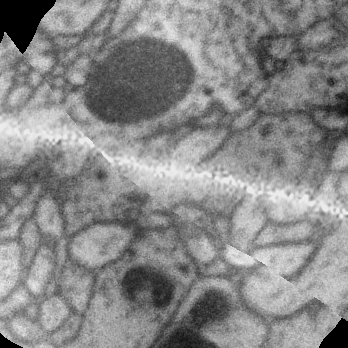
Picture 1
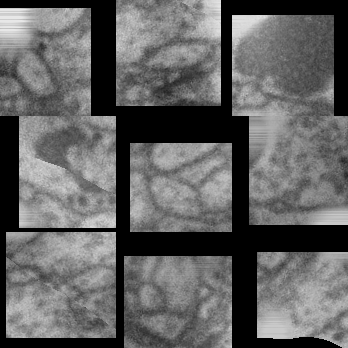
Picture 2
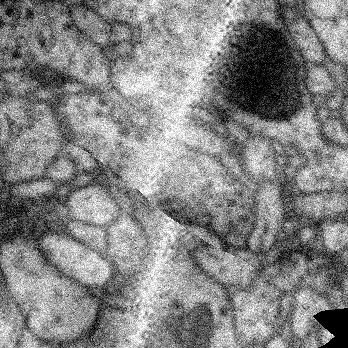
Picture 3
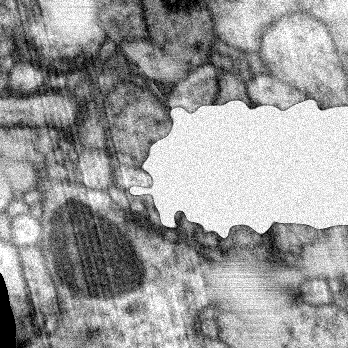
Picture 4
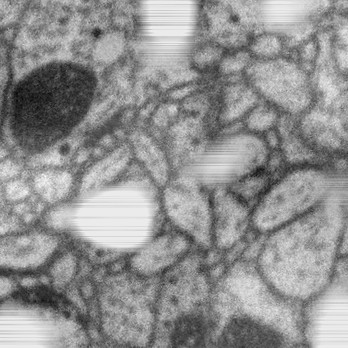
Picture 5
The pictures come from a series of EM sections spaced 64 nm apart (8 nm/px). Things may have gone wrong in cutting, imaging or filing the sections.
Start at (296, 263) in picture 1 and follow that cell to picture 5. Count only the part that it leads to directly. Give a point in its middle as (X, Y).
(301, 189)

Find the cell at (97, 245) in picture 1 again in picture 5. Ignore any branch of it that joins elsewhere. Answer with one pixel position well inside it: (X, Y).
(151, 260)

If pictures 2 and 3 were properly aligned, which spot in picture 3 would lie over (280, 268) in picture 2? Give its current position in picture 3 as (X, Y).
(340, 217)

